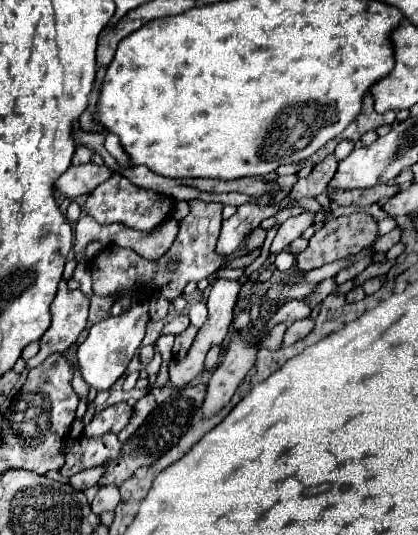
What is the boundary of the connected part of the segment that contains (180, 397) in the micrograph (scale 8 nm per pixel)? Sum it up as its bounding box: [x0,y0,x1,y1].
[99,385,205,485]

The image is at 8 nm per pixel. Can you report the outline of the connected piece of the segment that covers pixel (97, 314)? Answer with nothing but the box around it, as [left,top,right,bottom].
[88,294,113,321]

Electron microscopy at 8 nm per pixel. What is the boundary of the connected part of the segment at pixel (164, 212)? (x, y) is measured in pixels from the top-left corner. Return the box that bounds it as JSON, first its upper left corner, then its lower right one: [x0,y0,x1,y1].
[85,173,175,231]

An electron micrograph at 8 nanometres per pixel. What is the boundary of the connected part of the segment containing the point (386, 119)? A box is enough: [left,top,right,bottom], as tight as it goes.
[339,93,395,141]

